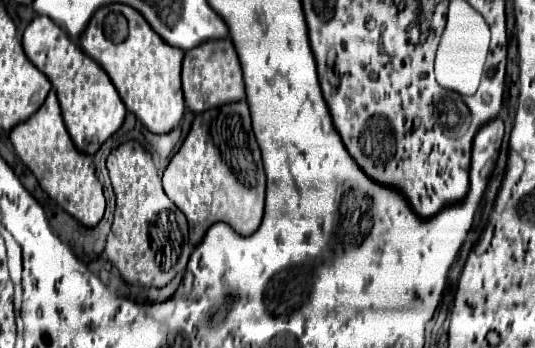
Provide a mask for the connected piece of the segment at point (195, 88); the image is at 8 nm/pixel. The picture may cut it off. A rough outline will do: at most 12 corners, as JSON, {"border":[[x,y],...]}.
{"border":[[231,38],[183,58],[185,106],[199,114],[245,98]]}

